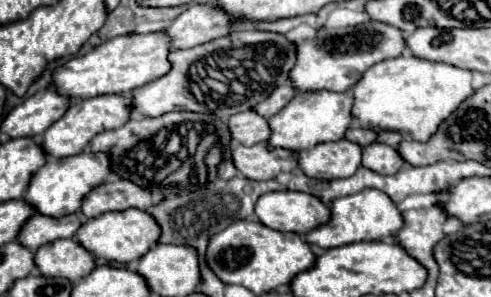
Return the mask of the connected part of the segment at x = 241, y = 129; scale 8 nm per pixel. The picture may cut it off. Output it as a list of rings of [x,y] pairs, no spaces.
[[[254,110],[234,114],[230,120],[230,130],[232,130],[232,138],[244,146],[254,146],[258,142],[266,142],[272,136],[268,118],[260,116]]]

